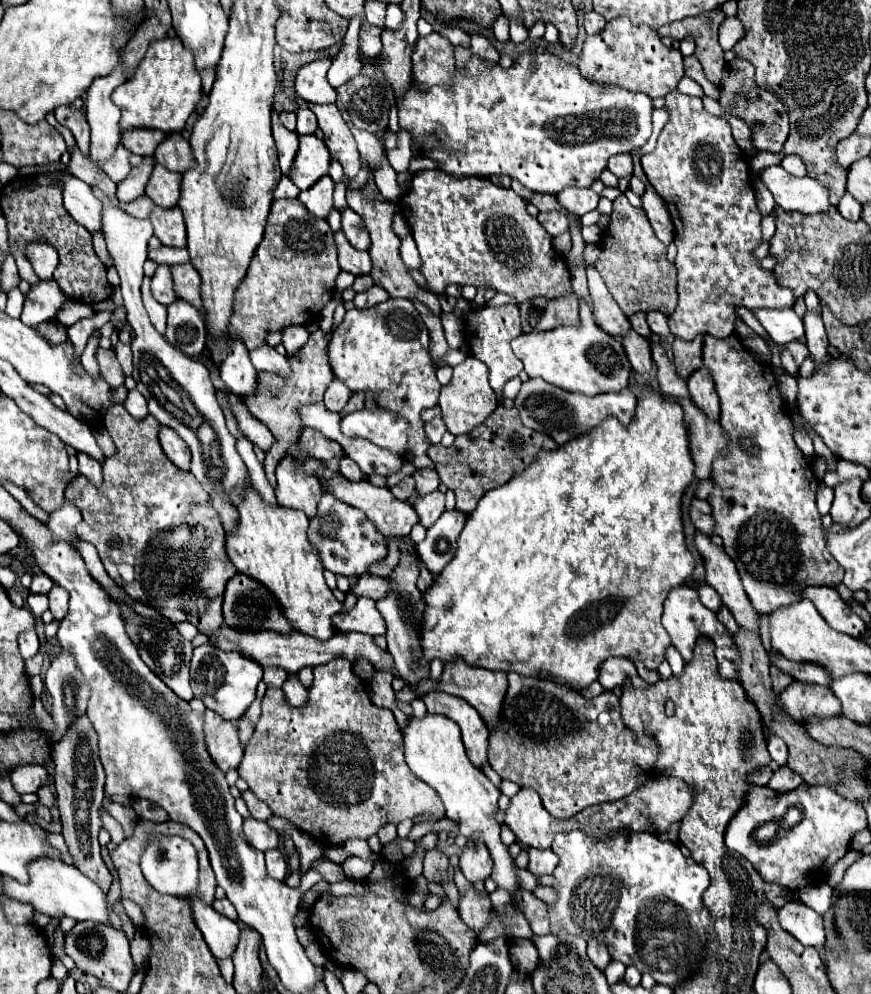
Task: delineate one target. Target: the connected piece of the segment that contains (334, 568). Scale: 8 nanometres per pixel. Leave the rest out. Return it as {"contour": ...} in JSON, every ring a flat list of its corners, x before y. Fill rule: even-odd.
{"contour":[[324,494,318,504,318,514,310,520,308,540,316,548,320,562,326,570,334,574,342,574,346,578,358,578,368,574,368,568,376,562,382,562,388,554,386,538,378,532,378,528,364,516,364,512,344,504,342,500]]}

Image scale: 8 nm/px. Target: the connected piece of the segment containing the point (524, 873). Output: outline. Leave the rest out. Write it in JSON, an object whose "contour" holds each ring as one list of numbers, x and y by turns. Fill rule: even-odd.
{"contour":[[518,870,518,878,520,878,520,886,526,890,534,890,538,886,538,878,528,870]]}

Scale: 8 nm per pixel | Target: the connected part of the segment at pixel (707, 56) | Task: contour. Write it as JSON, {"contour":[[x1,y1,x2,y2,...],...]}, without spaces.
{"contour":[[720,8,706,12,696,18,672,22,664,28,658,28,658,36,670,36,670,38,684,38,684,36,694,36,696,40,696,58,702,64,702,70,706,78,712,84,720,84,720,76,724,70,724,50,718,44,718,26,724,22,724,14]]}

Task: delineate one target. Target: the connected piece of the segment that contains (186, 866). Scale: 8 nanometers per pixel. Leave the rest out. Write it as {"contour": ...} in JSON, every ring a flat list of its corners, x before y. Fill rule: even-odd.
{"contour":[[158,836,154,838,140,860,142,874,148,880,148,884,158,890,160,894,172,894,178,898,192,898,198,886,198,856,194,846,180,838,180,836]]}

